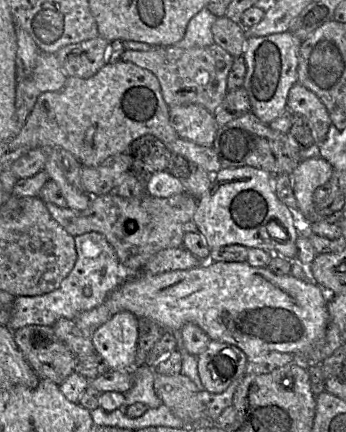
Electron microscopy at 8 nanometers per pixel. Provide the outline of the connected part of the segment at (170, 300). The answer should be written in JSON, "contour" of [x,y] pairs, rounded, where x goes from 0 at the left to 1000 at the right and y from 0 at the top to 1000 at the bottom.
{"contour":[[[581,606],[572,616],[543,625],[509,625],[474,630],[451,637],[428,632],[396,632],[387,644],[379,644],[327,671],[303,692],[303,697],[283,711],[257,720],[234,722],[208,743],[223,759],[237,769],[249,782],[260,782],[266,771],[306,743],[312,743],[327,729],[353,720],[370,720],[382,725],[396,738],[431,738],[454,748],[474,766],[509,769],[520,766],[538,748],[561,748],[575,755],[592,773],[616,789],[656,794],[688,803],[699,810],[717,838],[746,824],[766,824],[786,813],[812,817],[858,819],[879,806],[905,796],[936,778],[942,757],[948,750],[948,715],[945,704],[951,694],[951,678],[925,667],[916,657],[893,655],[853,644],[841,634],[835,637],[795,637],[780,630],[769,618],[740,620],[723,616],[711,606]]]}

